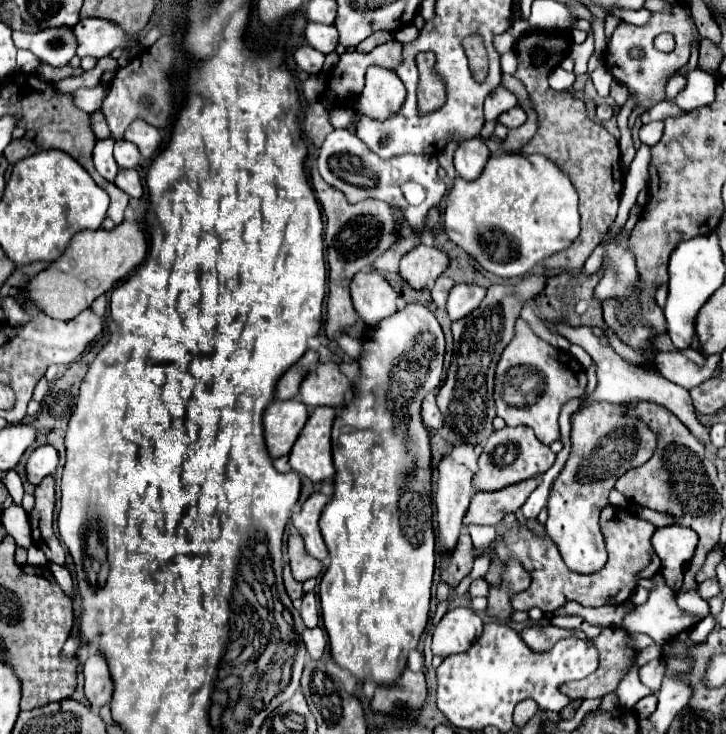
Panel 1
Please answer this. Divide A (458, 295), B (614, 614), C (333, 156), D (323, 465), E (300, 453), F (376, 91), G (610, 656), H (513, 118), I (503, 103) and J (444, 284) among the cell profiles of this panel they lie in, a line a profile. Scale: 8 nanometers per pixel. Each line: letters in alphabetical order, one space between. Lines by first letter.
A
B
C
D E
F
G
H
I
J

